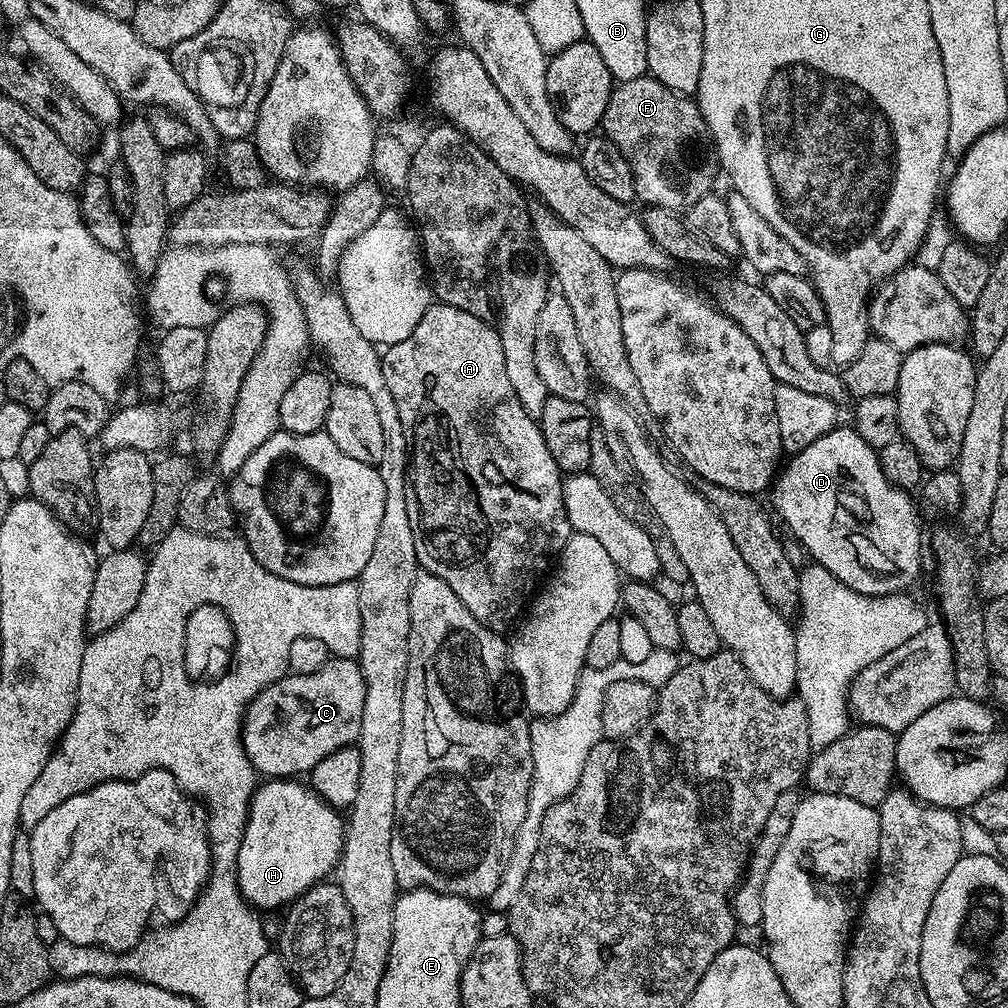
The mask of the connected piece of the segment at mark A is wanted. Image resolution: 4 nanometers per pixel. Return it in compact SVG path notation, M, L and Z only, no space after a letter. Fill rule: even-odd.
M432 302L422 314L421 321L414 327L414 332L405 341L383 349L380 365L382 378L386 378L386 387L390 389L390 394L394 394L398 418L402 418L404 432L410 441L410 488L414 493L415 507L418 509L414 516L414 550L417 565L432 576L442 578L442 582L446 582L446 586L450 586L450 590L454 590L454 594L462 598L462 606L466 606L466 610L470 610L470 614L474 614L480 624L485 624L493 632L503 633L504 627L523 610L524 603L526 608L530 597L541 583L540 575L549 571L550 565L563 552L566 542L572 539L574 533L564 509L562 473L542 438L539 423L524 409L518 394L514 392L514 386L510 384L510 377L506 374L506 358L502 358L500 336L483 316L466 314L466 310Z

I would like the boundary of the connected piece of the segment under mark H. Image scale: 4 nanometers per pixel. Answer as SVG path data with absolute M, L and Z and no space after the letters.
M272 778L257 789L248 812L248 825L239 853L234 857L234 868L242 896L249 904L261 910L274 910L278 904L291 905L307 888L317 883L320 871L327 864L334 864L341 855L341 844L346 835L343 823L336 824L337 809L329 807L309 787L292 778Z

